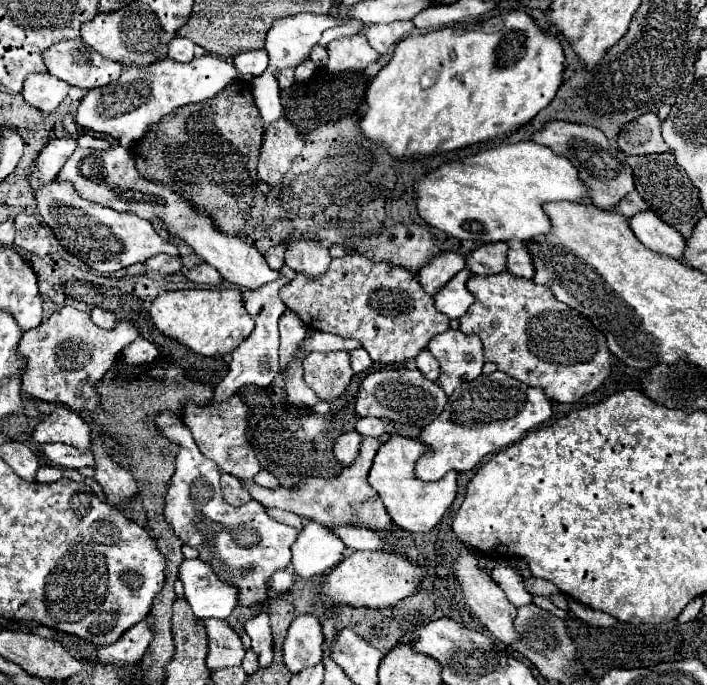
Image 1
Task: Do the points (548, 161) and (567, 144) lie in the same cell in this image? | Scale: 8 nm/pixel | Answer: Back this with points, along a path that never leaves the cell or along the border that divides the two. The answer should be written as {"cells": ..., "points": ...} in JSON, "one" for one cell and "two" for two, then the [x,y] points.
{"cells":"two","points":[[531,141],[549,146],[556,154],[565,156],[576,165],[580,178],[583,178],[584,182],[587,182],[590,187],[592,204]]}

